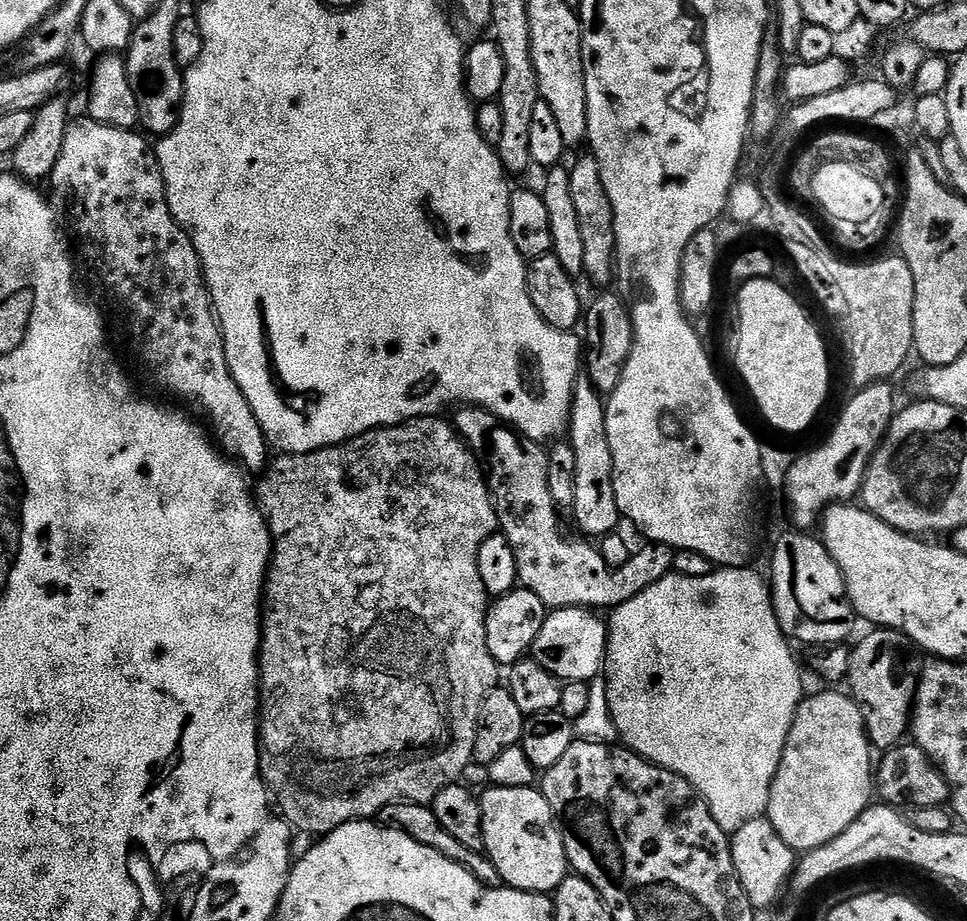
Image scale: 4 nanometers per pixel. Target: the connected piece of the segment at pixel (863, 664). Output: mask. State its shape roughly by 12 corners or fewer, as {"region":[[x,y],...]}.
{"region":[[901,637],[852,648],[846,688],[876,750],[910,732],[914,676]]}

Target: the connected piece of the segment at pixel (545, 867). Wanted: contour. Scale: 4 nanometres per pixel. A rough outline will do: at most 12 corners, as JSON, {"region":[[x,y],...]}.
{"region":[[485,787],[483,851],[505,885],[570,869],[543,791]]}

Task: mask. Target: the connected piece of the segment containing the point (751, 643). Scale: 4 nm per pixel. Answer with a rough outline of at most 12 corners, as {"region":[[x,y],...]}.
{"region":[[755,567],[611,609],[581,740],[767,813],[806,695]]}

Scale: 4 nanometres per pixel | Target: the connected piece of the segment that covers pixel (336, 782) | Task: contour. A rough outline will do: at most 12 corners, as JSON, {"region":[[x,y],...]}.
{"region":[[439,415],[280,454],[260,775],[319,838],[473,763],[501,665]]}

